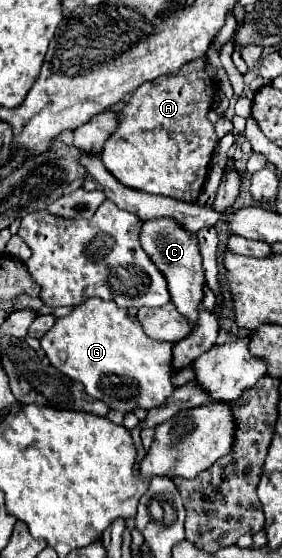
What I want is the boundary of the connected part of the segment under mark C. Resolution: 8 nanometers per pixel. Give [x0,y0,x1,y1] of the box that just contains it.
[140,218,204,322]

